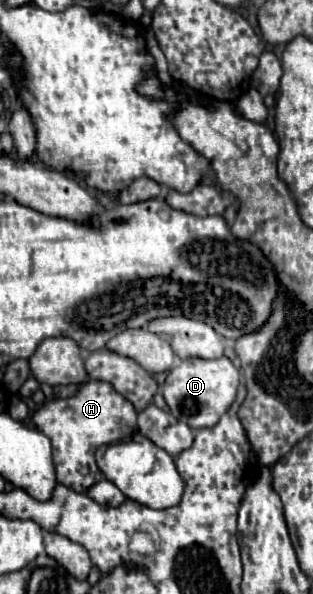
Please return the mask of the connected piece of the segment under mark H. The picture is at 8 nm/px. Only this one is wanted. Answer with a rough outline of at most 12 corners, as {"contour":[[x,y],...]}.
{"contour":[[108,382],[46,402],[30,426],[50,438],[56,480],[102,506],[126,496],[94,460],[138,432]]}

